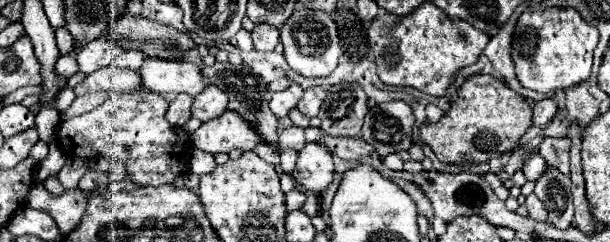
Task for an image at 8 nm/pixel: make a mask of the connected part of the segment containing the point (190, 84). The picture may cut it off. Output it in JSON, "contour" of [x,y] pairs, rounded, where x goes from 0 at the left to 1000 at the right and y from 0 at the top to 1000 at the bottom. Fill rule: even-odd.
{"contour":[[[236,244],[226,285],[233,351],[252,384],[325,393],[338,335],[318,260],[285,244]]]}

